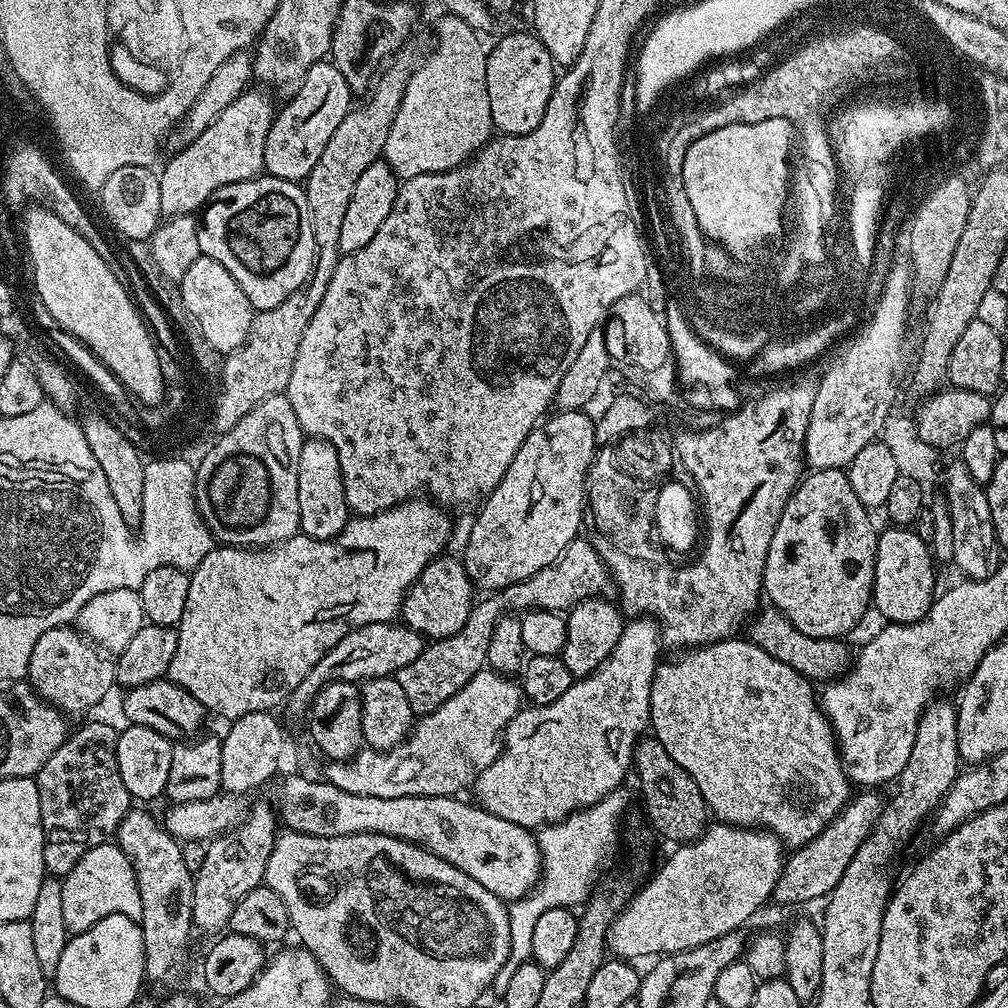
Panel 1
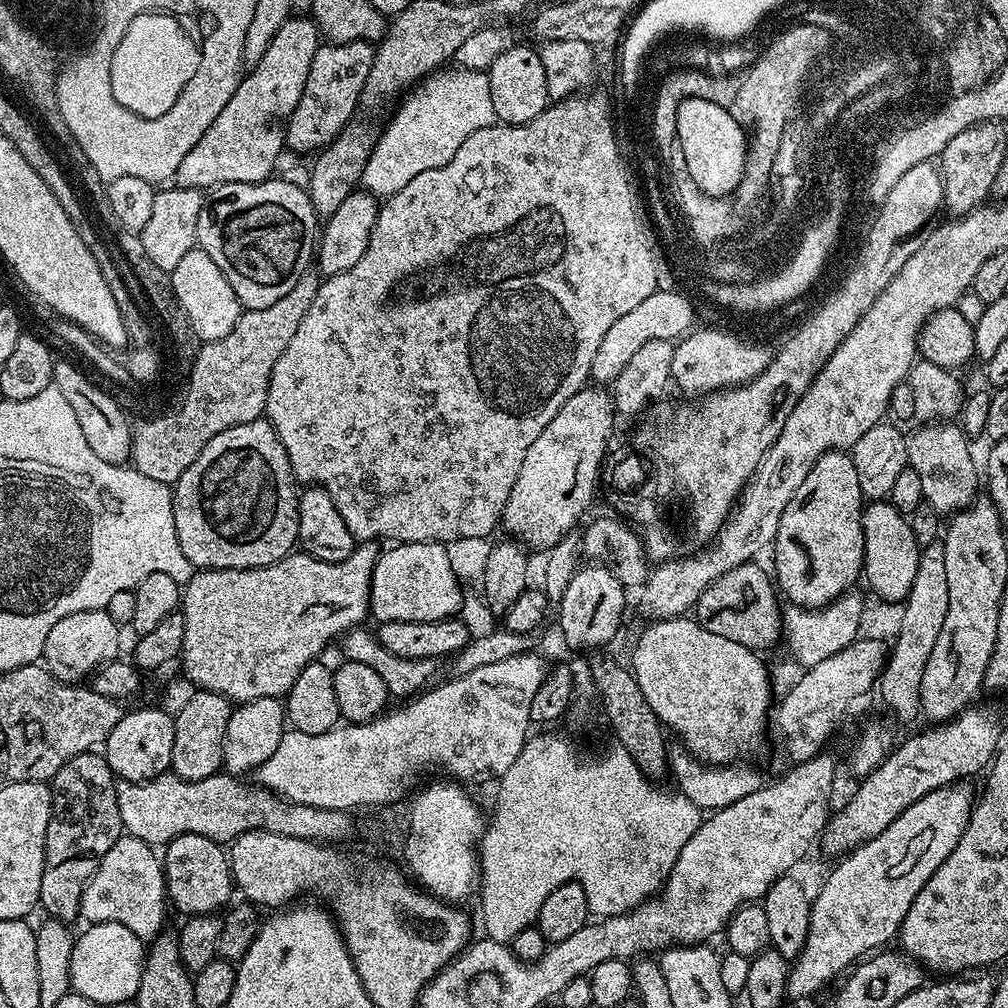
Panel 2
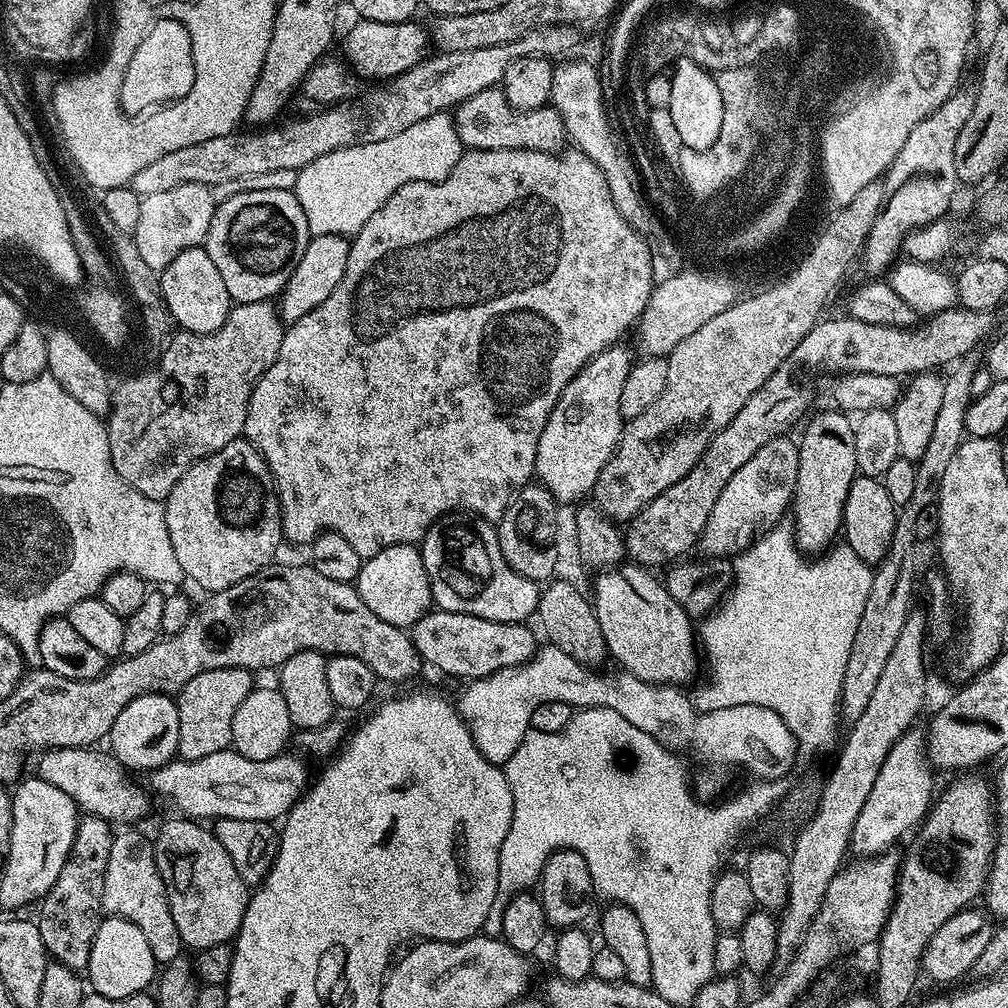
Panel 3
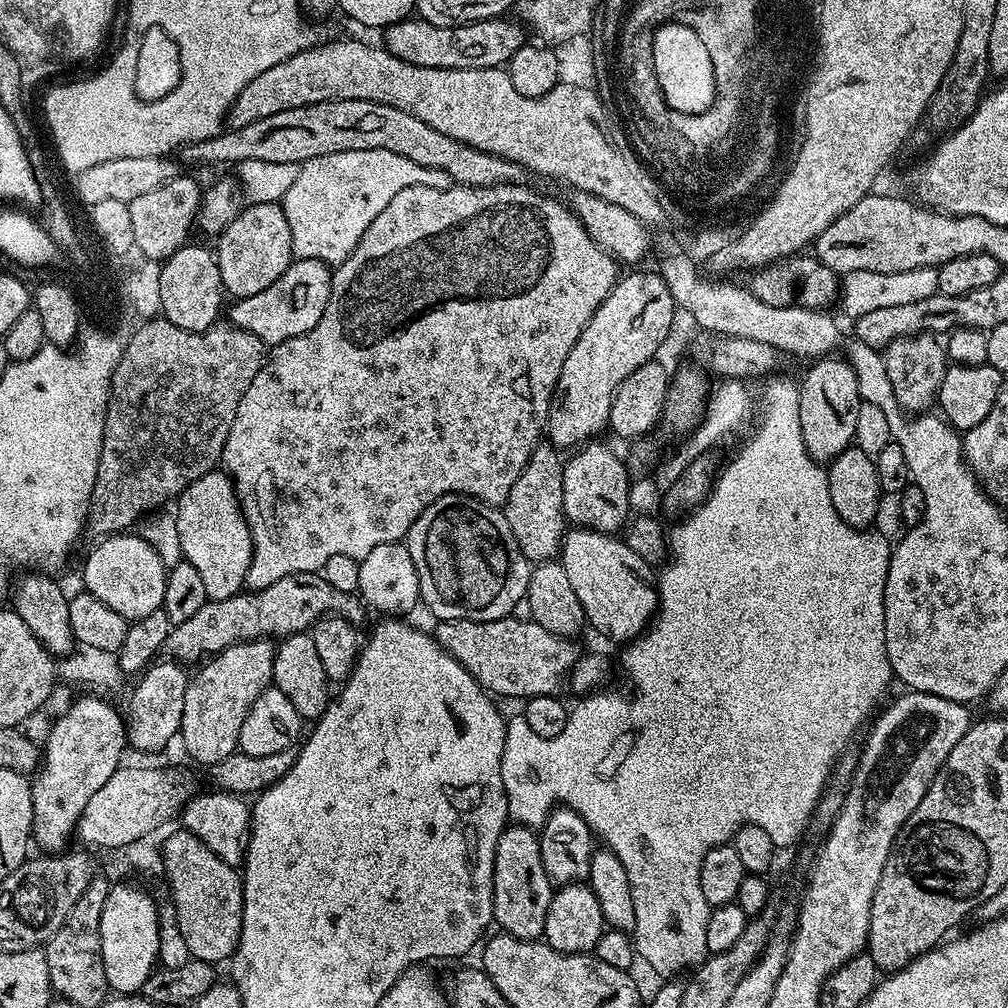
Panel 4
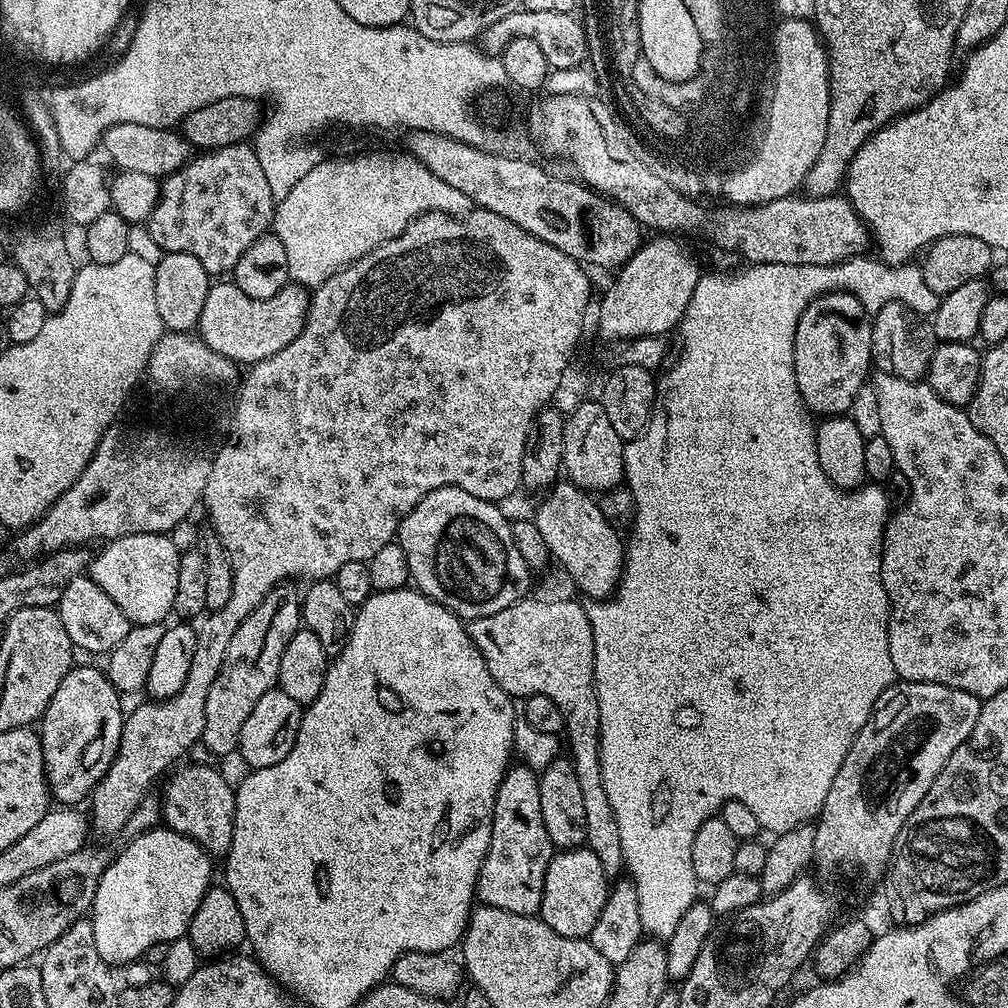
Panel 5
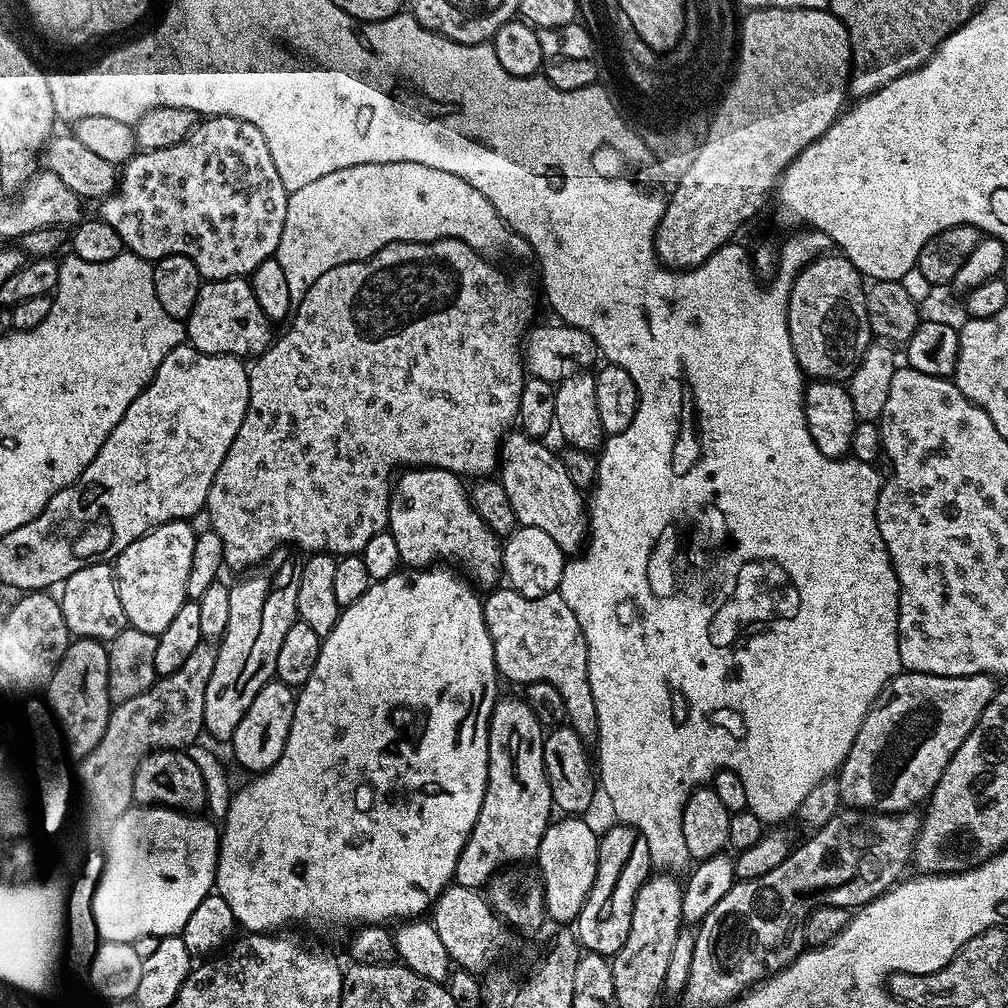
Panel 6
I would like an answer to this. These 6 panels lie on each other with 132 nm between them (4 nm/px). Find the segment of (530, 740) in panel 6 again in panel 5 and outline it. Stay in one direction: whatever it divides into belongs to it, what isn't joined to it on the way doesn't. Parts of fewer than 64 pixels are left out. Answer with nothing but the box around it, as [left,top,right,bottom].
[474,764,554,916]

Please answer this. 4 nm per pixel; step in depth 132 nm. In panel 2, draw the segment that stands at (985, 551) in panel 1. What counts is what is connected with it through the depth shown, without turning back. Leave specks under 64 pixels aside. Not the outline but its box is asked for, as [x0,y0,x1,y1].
[908,421,978,516]

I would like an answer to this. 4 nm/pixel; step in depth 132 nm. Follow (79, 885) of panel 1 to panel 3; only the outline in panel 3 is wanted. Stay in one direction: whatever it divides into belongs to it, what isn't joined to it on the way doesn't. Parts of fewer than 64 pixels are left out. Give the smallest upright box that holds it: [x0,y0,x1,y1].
[100,830,185,966]

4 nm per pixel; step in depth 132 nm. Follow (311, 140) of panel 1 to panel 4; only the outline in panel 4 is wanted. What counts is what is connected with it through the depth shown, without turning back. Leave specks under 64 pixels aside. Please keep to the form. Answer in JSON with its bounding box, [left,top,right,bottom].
[382,18,526,68]

